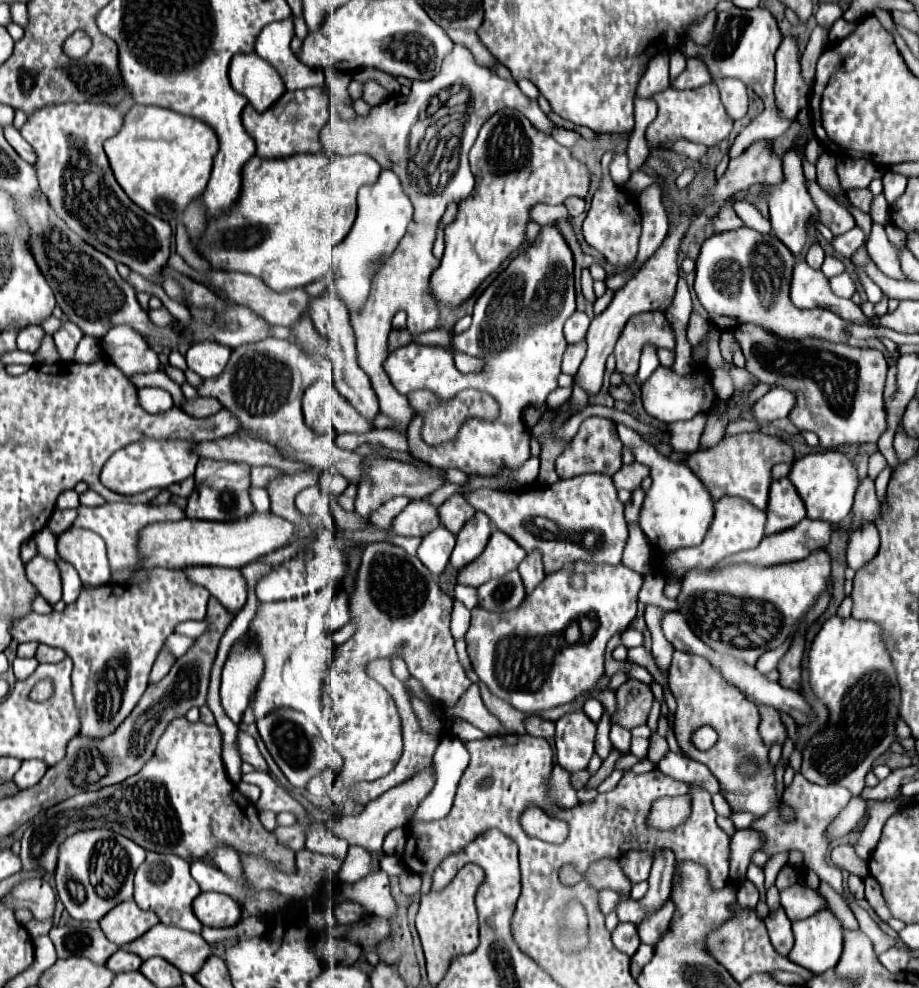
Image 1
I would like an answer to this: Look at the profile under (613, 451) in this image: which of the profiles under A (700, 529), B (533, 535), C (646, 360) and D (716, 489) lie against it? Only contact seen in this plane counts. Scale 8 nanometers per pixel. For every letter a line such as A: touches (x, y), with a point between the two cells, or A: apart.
A: touches (618, 438)
B: touches (586, 473)
C: apart
D: apart

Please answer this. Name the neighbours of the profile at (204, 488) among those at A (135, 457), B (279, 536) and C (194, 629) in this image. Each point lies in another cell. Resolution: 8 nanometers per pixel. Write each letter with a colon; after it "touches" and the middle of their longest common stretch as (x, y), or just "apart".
A: touches (196, 466)
B: touches (219, 521)
C: apart

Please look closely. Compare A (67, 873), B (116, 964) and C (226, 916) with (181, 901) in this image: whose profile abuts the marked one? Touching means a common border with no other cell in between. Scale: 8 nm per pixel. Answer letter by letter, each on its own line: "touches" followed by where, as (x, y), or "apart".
A: touches (135, 874)
B: apart
C: touches (193, 910)

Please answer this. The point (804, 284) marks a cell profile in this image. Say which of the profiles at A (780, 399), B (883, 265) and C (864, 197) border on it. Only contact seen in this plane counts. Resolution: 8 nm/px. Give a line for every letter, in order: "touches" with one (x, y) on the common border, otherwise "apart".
A: apart
B: apart
C: apart

